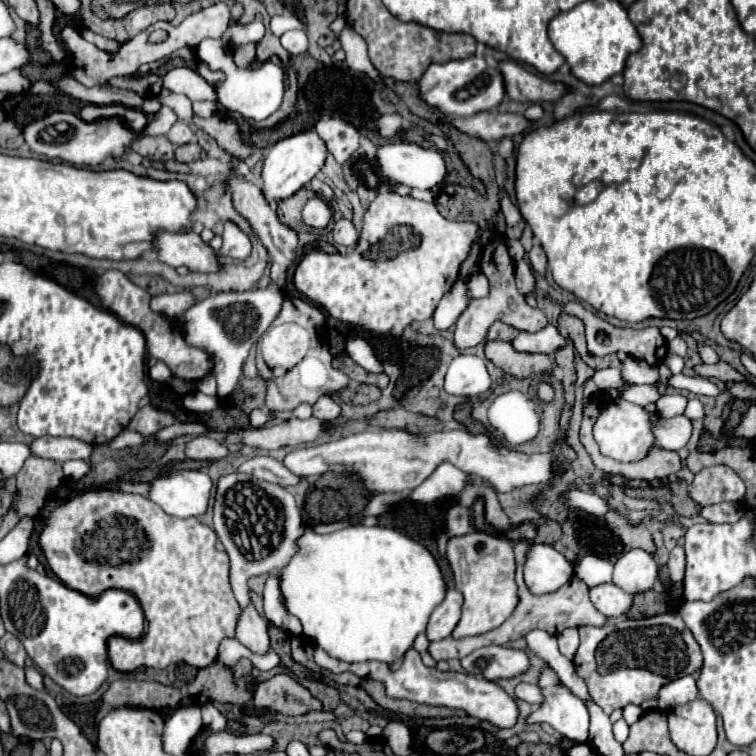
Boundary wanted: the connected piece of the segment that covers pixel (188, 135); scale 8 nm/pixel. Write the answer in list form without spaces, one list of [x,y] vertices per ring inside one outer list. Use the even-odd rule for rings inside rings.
[[[176,121],[176,123],[172,125],[172,129],[168,131],[166,137],[168,137],[174,145],[184,145],[184,143],[194,141],[194,129],[192,129],[188,123],[184,123],[184,121]]]

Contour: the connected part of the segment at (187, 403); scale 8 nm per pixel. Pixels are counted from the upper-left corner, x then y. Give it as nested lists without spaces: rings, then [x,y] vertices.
[[[190,391],[182,397],[182,407],[192,413],[210,413],[210,411],[218,409],[218,399],[204,395],[200,391]]]

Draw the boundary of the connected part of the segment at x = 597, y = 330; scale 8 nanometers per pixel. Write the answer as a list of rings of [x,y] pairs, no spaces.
[[[570,301],[568,305],[564,305],[564,311],[578,317],[584,325],[586,325],[586,343],[588,343],[588,353],[594,355],[594,357],[602,357],[602,355],[608,355],[608,353],[616,353],[616,351],[624,351],[628,353],[630,357],[636,357],[636,359],[646,359],[650,365],[658,365],[666,359],[666,341],[664,337],[660,335],[660,331],[656,327],[646,327],[646,329],[620,329],[620,327],[614,327],[610,325],[608,321],[600,319],[598,315],[594,315],[592,311],[584,309],[580,303],[576,301]]]

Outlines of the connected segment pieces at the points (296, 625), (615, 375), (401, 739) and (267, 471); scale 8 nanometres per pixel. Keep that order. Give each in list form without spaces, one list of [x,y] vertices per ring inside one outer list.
[[[270,575],[266,585],[264,585],[264,617],[274,623],[276,627],[292,633],[292,635],[302,635],[302,623],[290,615],[282,603],[282,593],[280,593],[280,577]]]
[[[612,367],[596,371],[594,377],[592,377],[592,381],[596,383],[596,387],[598,387],[600,391],[602,391],[602,389],[608,389],[608,387],[614,387],[614,389],[618,389],[618,391],[622,393],[622,391],[626,389],[626,385],[624,385],[624,381],[622,381],[622,377],[620,377],[620,371],[618,371],[618,369],[612,369]]]
[[[390,721],[384,729],[382,729],[382,735],[384,739],[388,741],[388,745],[396,751],[396,755],[408,755],[410,753],[410,745],[412,745],[412,739],[410,739],[410,731],[404,723],[400,721]]]
[[[252,457],[252,459],[244,461],[238,467],[238,471],[246,473],[246,475],[252,475],[252,477],[256,477],[260,481],[282,485],[282,487],[298,483],[298,477],[292,475],[280,461],[276,461],[272,457]]]

